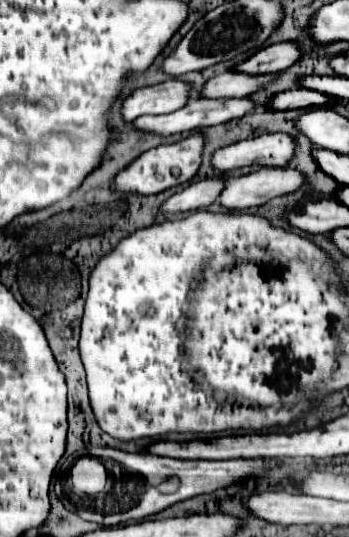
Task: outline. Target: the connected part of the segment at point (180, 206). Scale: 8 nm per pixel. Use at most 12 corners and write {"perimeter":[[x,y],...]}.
{"perimeter":[[222,180],[194,182],[172,194],[164,214],[182,214],[212,204]]}

